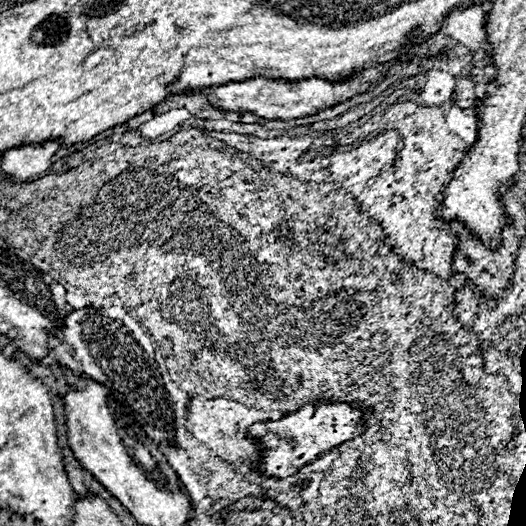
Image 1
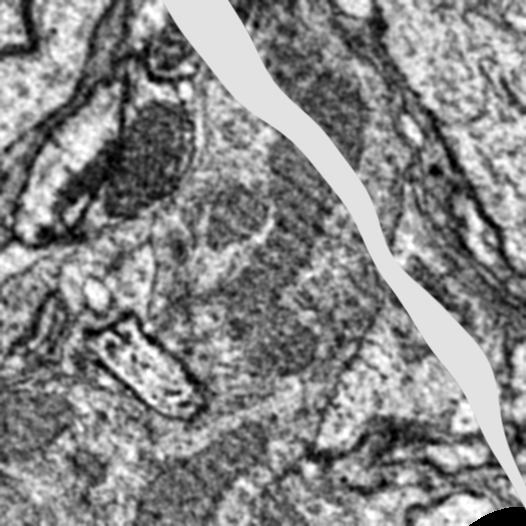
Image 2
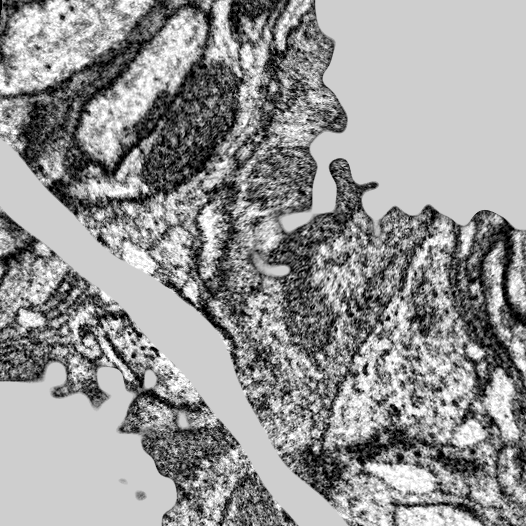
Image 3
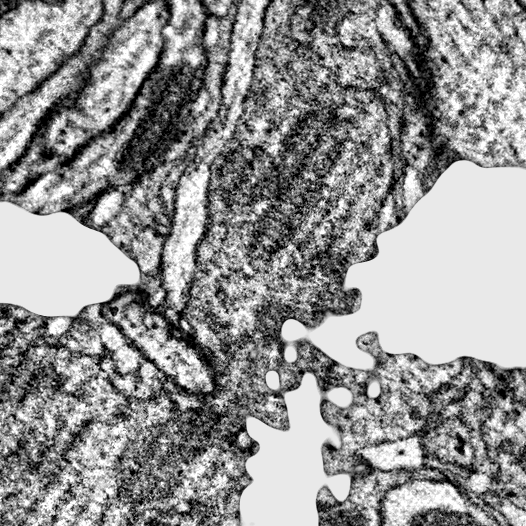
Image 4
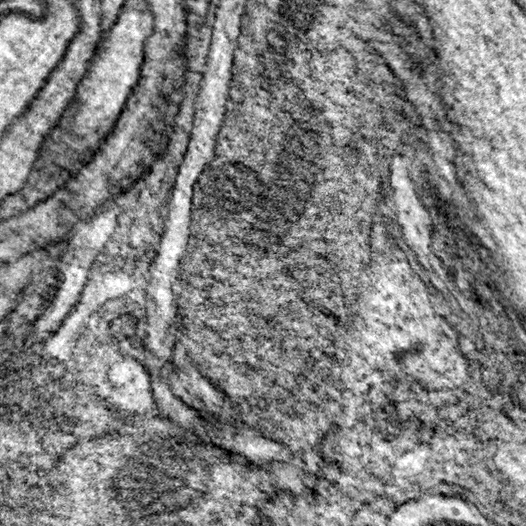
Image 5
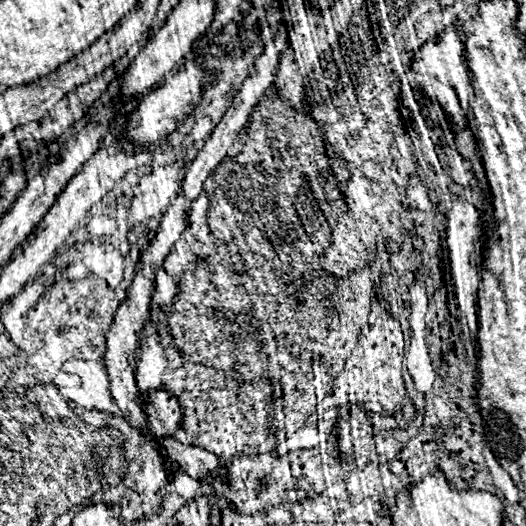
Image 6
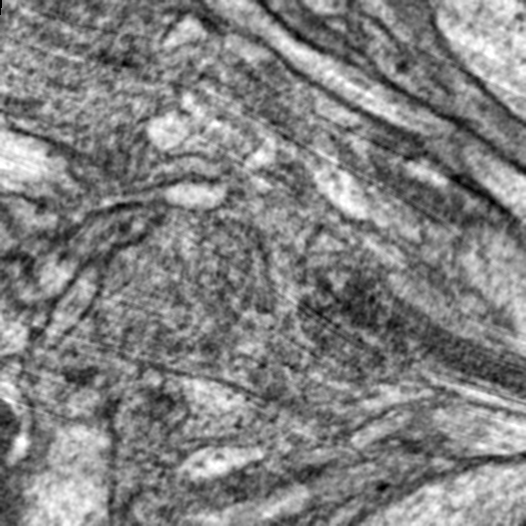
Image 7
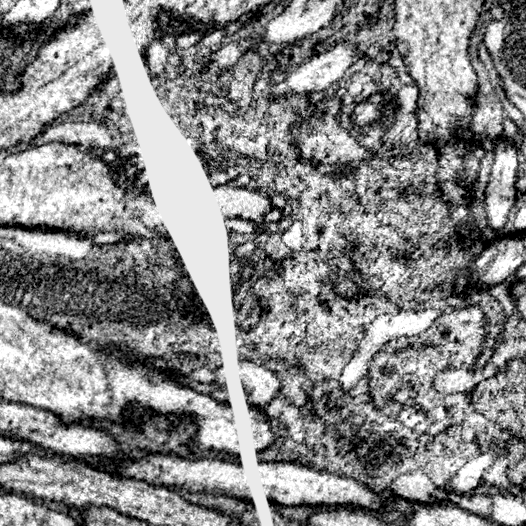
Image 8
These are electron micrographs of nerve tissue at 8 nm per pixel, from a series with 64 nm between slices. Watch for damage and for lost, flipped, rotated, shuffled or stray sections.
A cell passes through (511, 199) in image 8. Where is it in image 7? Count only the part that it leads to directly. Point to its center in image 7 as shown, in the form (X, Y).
(78, 297)

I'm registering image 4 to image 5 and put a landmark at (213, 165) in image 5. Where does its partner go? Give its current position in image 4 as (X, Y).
(232, 147)

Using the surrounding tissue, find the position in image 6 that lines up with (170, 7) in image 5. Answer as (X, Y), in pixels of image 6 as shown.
(228, 7)

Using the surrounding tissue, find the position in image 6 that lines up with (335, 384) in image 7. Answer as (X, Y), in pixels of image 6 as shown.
(353, 229)

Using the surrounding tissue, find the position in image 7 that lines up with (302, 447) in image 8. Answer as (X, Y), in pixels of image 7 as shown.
(323, 115)

